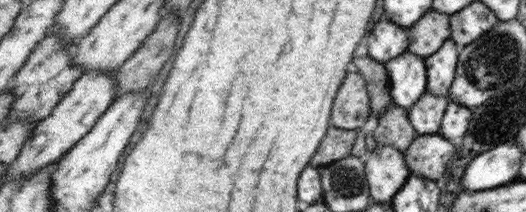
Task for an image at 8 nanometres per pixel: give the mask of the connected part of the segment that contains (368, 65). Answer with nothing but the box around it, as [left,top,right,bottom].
[352,57,390,122]

